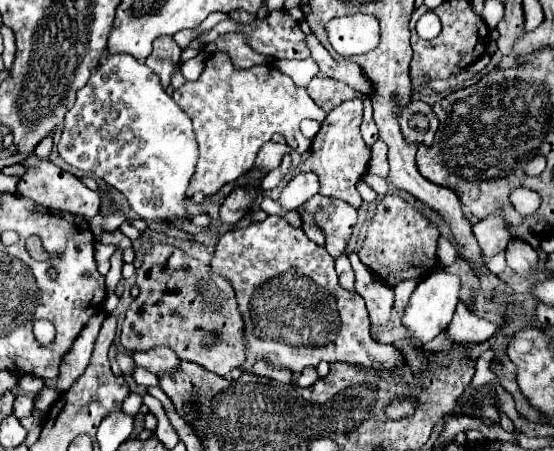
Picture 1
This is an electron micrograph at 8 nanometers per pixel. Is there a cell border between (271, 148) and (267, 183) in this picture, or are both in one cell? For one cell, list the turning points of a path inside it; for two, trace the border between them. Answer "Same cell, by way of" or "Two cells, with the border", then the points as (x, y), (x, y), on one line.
Two cells, with the border (266, 172), (271, 171), (272, 168), (278, 167), (281, 164), (281, 159), (284, 156), (286, 156), (286, 154), (290, 154)

